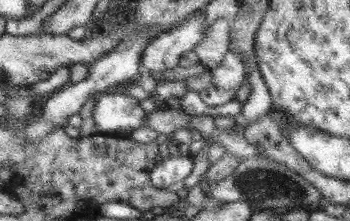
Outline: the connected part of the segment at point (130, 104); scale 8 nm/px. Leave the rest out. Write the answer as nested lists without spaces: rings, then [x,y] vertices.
[[[104,94],[99,97],[93,113],[94,125],[98,133],[116,134],[118,130],[134,131],[143,127],[147,113],[139,106],[139,101],[126,94]]]

